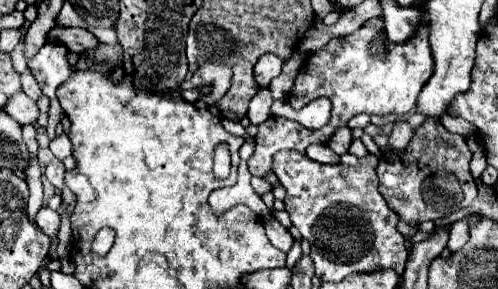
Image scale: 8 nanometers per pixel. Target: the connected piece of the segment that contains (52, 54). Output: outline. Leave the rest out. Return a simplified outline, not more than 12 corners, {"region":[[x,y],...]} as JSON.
{"region":[[46,42],[28,66],[48,98],[74,68],[66,46]]}

